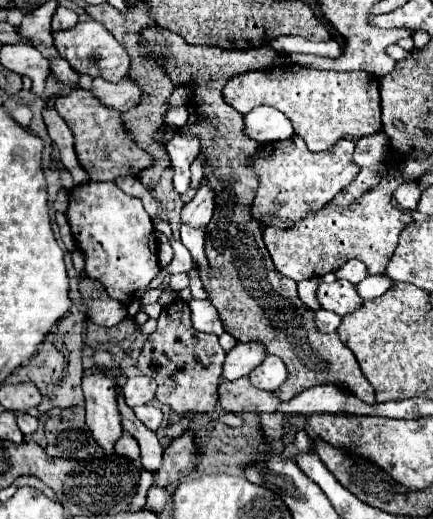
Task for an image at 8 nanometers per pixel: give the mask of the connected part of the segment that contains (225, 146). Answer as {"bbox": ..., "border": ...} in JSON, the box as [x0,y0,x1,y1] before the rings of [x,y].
{"bbox":[143,28,375,406],"border":[[[145,28],[143,30],[143,42],[147,46],[143,50],[143,54],[147,54],[147,56],[163,54],[165,56],[163,66],[169,72],[173,84],[185,84],[193,90],[193,100],[187,106],[189,108],[189,120],[183,126],[183,132],[191,132],[191,134],[201,138],[201,152],[207,156],[207,162],[211,162],[211,166],[207,170],[207,184],[215,190],[215,196],[217,196],[213,220],[207,224],[207,238],[205,238],[205,252],[207,252],[207,258],[211,264],[211,272],[209,274],[199,272],[199,274],[201,274],[205,290],[209,292],[209,302],[219,312],[219,320],[221,320],[225,332],[235,336],[239,342],[259,340],[265,344],[267,354],[275,354],[275,356],[281,356],[281,360],[285,360],[285,366],[289,370],[289,378],[275,392],[281,400],[291,400],[297,394],[301,394],[303,390],[319,386],[319,384],[335,384],[335,386],[341,386],[347,392],[355,394],[359,400],[373,406],[375,404],[373,386],[363,376],[353,352],[339,340],[337,332],[329,332],[329,334],[319,332],[319,328],[315,326],[315,312],[311,308],[307,308],[297,296],[297,282],[279,274],[277,268],[273,268],[273,260],[263,244],[261,226],[251,216],[251,206],[253,206],[253,198],[257,192],[257,174],[255,174],[255,168],[251,162],[255,160],[255,156],[259,156],[261,144],[257,144],[257,140],[249,140],[249,136],[245,136],[243,116],[239,112],[235,112],[229,104],[223,102],[221,90],[223,90],[223,84],[229,80],[229,76],[233,76],[235,72],[269,68],[277,56],[277,52],[269,46],[261,46],[261,48],[253,48],[253,50],[223,50],[223,48],[209,48],[209,46],[191,46],[181,36],[169,32],[165,28]]]}

